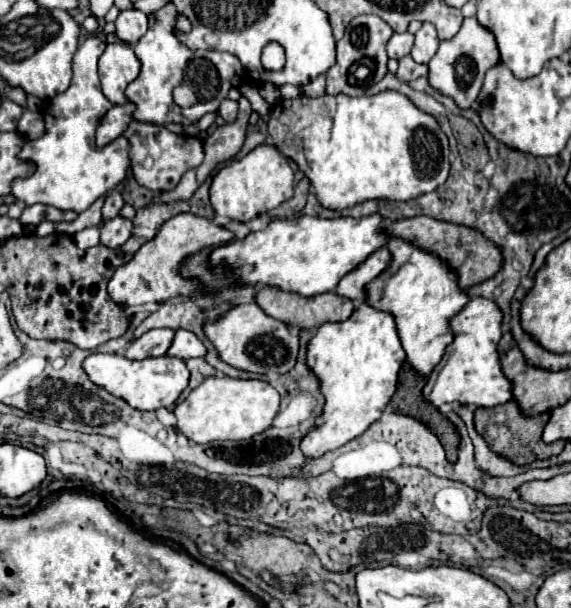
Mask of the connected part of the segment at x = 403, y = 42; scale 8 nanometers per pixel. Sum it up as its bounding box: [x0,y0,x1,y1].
[388,32,414,60]

